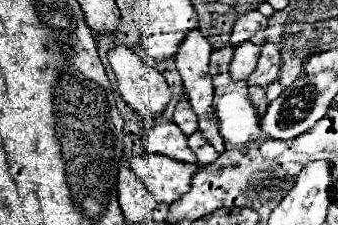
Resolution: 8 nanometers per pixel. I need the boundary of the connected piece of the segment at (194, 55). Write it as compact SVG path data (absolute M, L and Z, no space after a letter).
M192 29L186 33L184 41L180 43L176 55L174 55L174 61L176 61L176 67L182 75L182 81L184 81L184 89L186 89L186 95L190 99L190 105L194 109L194 113L198 115L198 125L200 125L200 131L202 135L208 139L208 143L218 151L222 153L224 151L224 139L220 137L220 131L218 131L218 117L214 115L214 107L212 107L212 99L214 99L214 85L212 85L212 79L210 79L210 73L208 73L208 61L210 61L210 43L206 37L202 37L200 29Z

